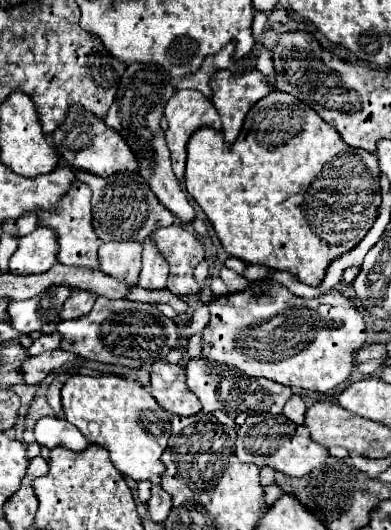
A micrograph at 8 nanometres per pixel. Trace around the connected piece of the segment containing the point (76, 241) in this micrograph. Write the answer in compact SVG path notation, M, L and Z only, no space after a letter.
M76 181L72 189L60 199L60 205L52 211L40 211L38 213L38 225L46 225L56 229L58 233L58 261L64 265L76 265L76 267L88 267L98 269L98 245L102 243L94 229L92 229L92 191L88 185Z

